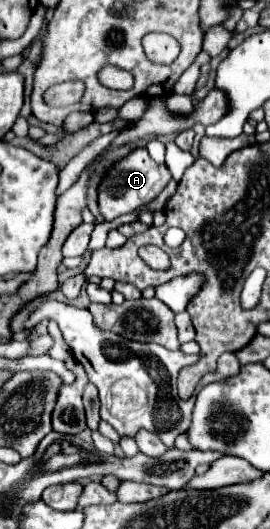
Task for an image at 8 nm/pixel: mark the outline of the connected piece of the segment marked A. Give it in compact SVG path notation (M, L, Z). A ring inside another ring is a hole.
M148 149L132 151L120 163L116 163L116 167L112 167L108 171L106 179L100 185L98 203L100 203L100 211L102 211L104 219L110 221L110 219L116 219L116 217L120 217L124 213L132 213L134 209L138 209L142 205L148 205L170 183L170 179L172 177L170 177L170 171L166 169L166 165L158 165L148 155Z

